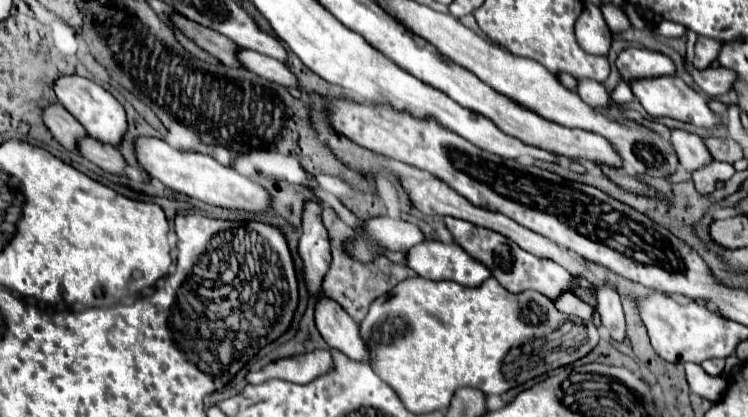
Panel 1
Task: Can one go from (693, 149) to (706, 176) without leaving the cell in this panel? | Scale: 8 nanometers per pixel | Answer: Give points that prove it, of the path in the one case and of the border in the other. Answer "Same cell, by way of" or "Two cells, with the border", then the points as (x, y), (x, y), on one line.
Two cells, with the border (689, 175), (692, 175), (694, 172), (697, 172), (701, 167), (710, 164), (710, 162), (713, 162), (714, 160)

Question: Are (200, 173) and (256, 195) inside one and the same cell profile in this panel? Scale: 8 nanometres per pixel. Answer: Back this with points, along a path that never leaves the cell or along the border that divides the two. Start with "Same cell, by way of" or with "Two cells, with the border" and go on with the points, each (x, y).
Same cell, by way of (228, 179)

